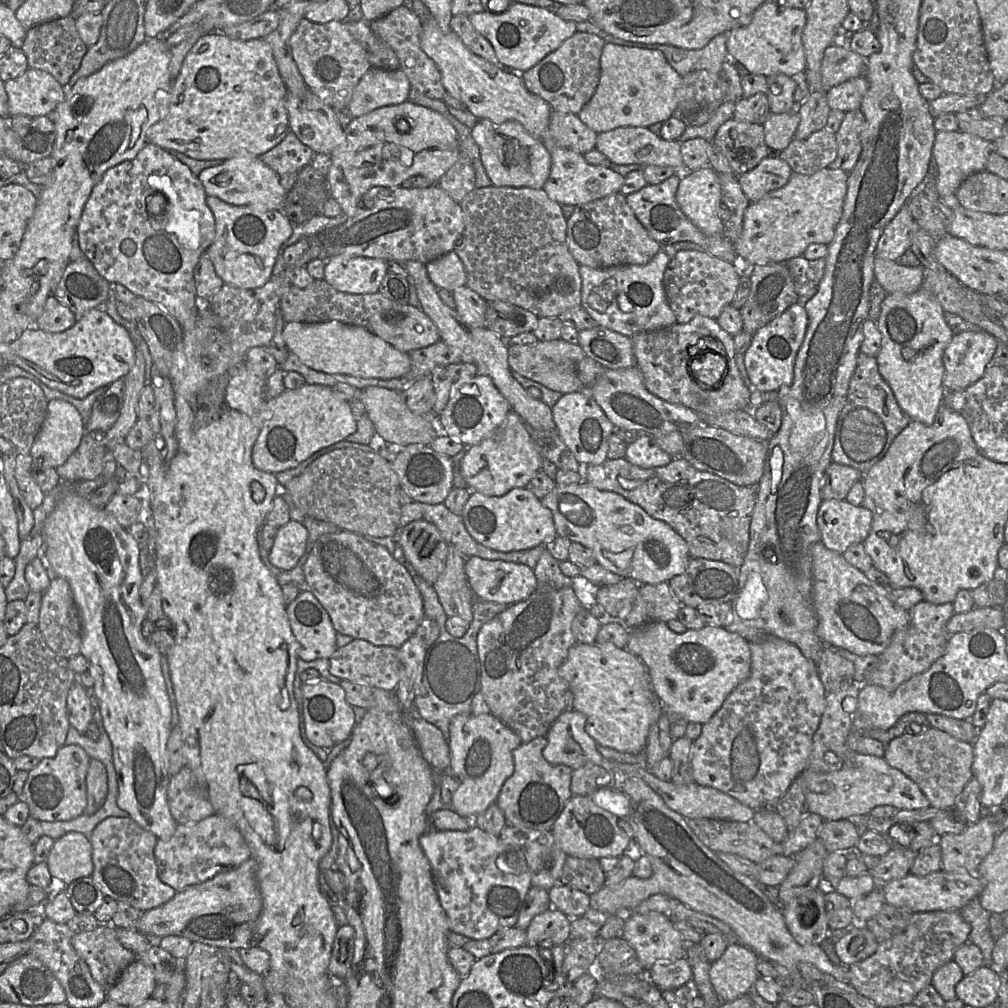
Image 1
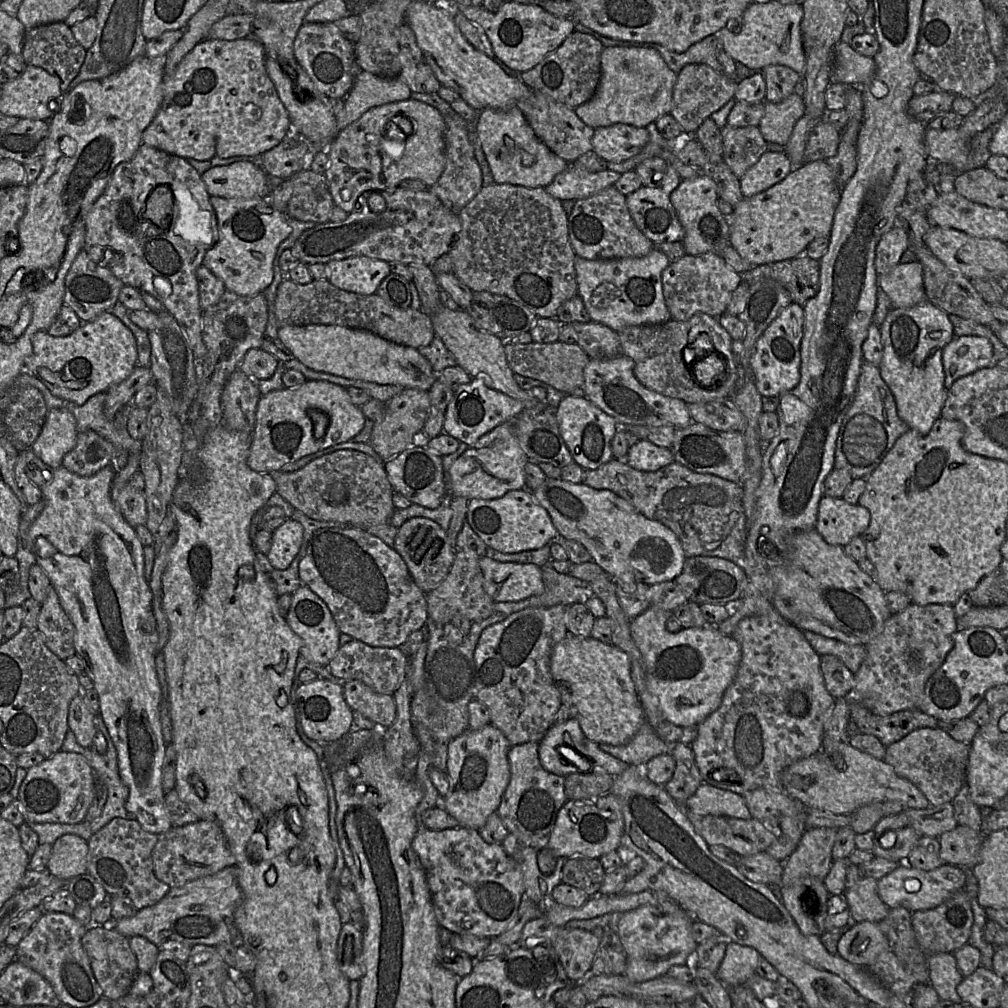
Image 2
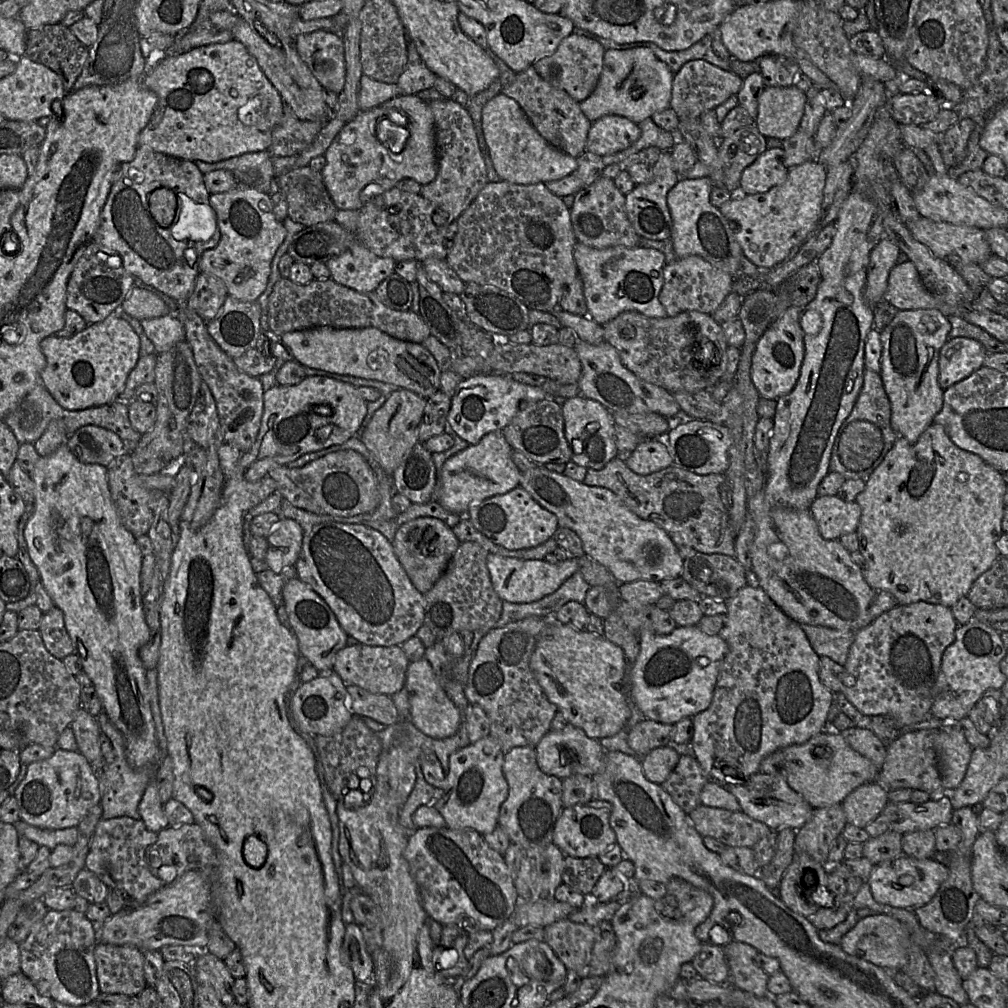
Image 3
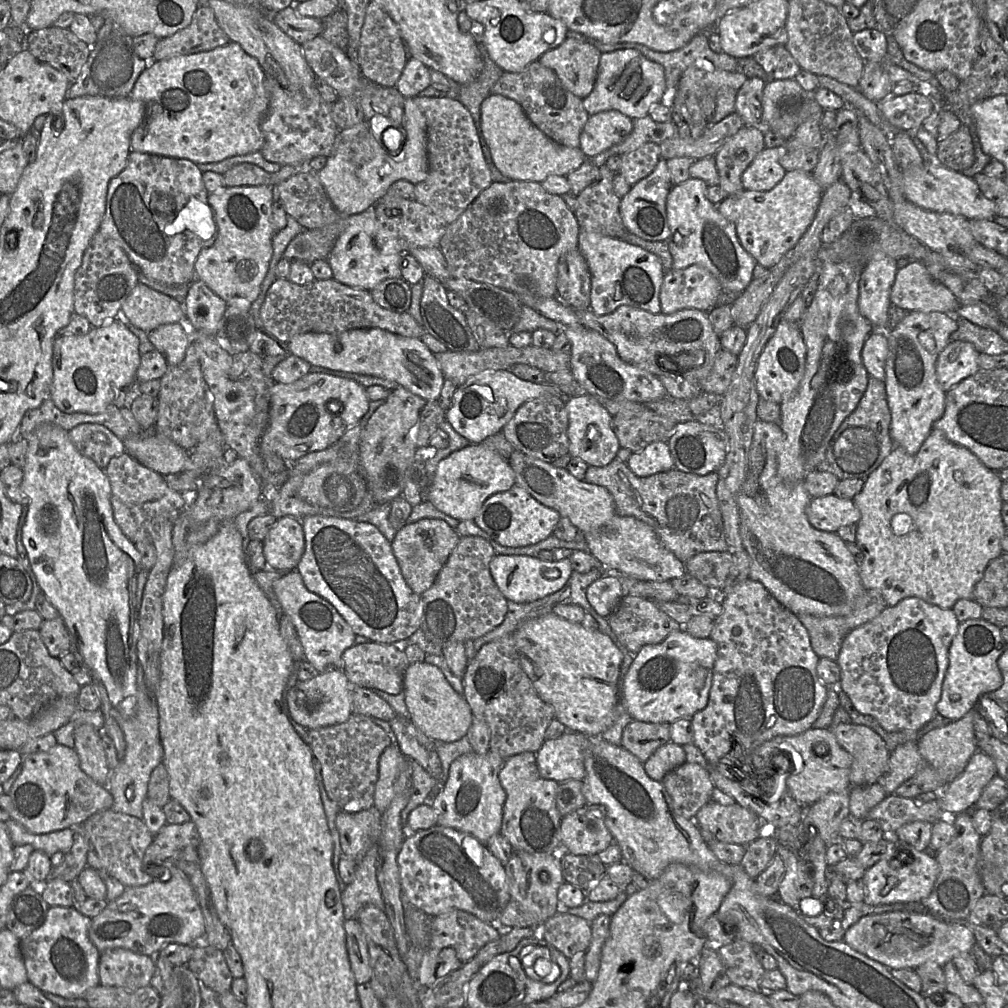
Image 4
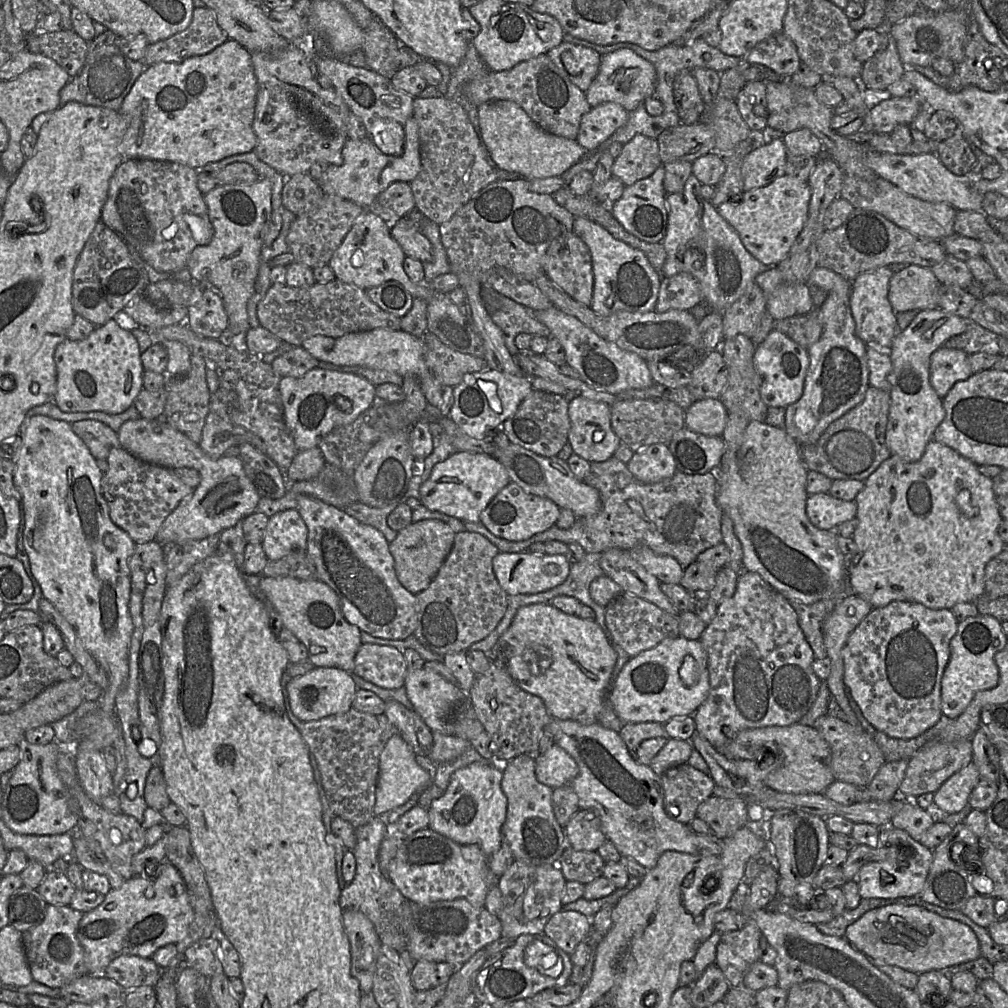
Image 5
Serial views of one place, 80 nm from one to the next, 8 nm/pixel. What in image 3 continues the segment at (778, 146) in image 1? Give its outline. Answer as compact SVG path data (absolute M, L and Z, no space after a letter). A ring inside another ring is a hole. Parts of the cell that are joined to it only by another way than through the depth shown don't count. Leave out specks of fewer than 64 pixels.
M795 85L765 87L758 100L755 124L764 137L783 141L798 130L805 104L805 92Z

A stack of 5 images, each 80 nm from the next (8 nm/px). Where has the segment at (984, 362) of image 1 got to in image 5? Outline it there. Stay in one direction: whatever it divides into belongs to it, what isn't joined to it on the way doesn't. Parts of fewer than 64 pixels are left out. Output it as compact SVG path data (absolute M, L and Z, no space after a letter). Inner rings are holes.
M940 347L930 357L930 383L942 399L957 382L972 375L969 355L962 350Z

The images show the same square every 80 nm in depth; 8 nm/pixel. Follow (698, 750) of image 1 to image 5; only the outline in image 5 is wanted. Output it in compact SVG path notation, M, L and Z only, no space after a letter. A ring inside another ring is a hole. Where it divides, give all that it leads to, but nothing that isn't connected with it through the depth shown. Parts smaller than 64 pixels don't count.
M747 570L740 573L735 593L718 605L716 616L699 640L707 654L710 688L693 719L696 732L719 753L743 730L798 723L814 704L821 680L812 668L815 660L812 648L790 601L758 573Z

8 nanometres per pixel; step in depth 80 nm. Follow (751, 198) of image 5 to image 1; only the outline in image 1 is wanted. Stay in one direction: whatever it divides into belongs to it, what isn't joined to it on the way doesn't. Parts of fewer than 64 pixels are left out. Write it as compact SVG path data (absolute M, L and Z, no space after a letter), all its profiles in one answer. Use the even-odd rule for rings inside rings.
M830 167L810 175L792 173L784 186L771 191L756 202L750 202L744 213L741 235L734 243L739 265L742 264L745 268L750 268L754 265L784 262L801 256L810 244L823 243L828 245L834 237L835 228L842 215L848 176L848 172Z

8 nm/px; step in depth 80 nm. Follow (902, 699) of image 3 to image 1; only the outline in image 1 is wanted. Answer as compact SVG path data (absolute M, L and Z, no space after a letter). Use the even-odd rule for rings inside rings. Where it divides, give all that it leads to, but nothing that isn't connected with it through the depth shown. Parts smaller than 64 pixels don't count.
M922 600L908 610L908 614L908 625L893 634L888 646L878 655L878 662L865 683L894 691L913 676L928 670L944 655L950 636L946 625L954 615L953 603L932 604Z

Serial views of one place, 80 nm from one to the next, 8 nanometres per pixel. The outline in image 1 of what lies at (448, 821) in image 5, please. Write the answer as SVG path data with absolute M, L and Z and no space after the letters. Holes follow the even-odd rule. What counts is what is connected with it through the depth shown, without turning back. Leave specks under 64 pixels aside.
M491 713L481 714L477 716L472 715L472 714L464 714L464 715L459 715L455 717L452 720L451 725L450 725L449 746L450 746L450 753L451 753L451 763L450 763L449 773L457 781L458 788L454 793L451 806L444 807L444 808L451 808L460 816L468 818L470 820L474 819L474 817L477 817L479 814L485 812L493 803L496 803L502 786L504 785L506 780L509 779L514 773L513 751L521 745L522 745L522 742L521 742L520 737L514 731L512 731L509 727L507 727L502 721L500 721L498 718L493 716Z

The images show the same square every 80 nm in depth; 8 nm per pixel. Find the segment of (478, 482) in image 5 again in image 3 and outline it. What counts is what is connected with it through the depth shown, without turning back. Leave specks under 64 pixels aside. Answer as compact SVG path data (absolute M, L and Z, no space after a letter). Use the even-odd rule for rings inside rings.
M497 430L484 435L478 444L448 458L442 466L440 505L450 513L465 516L474 503L520 486L521 471L512 460L512 451L502 431Z

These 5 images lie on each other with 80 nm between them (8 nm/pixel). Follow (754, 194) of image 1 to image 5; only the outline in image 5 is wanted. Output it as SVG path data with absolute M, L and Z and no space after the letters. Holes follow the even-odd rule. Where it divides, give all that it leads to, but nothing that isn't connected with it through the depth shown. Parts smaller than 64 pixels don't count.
M782 139L757 145L743 160L741 178L744 191L765 187L786 174L787 149Z

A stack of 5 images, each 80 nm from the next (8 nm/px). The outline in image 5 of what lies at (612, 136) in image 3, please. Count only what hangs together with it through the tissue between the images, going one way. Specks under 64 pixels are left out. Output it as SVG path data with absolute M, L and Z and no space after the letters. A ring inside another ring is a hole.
M614 102L591 107L580 121L577 142L586 150L594 151L626 124L629 112Z

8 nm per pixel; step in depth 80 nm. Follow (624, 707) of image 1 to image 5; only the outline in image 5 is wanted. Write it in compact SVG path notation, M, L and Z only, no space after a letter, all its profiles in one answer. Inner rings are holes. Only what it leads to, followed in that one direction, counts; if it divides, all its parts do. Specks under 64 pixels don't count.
M551 602L522 606L492 650L522 690L542 699L551 718L572 720L582 725L598 722L618 655L595 620L566 614Z

